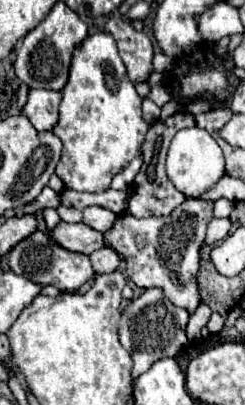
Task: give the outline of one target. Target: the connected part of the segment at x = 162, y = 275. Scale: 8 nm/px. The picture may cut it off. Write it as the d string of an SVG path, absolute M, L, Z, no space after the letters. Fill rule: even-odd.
M187 198L181 204L181 218L117 218L113 228L103 232L105 244L113 248L119 256L123 256L127 264L127 276L139 286L139 288L163 288L165 296L175 304L191 314L201 304L199 292L197 292L197 270L199 270L199 250L205 240L207 224L213 218L213 202L203 202L195 198Z

